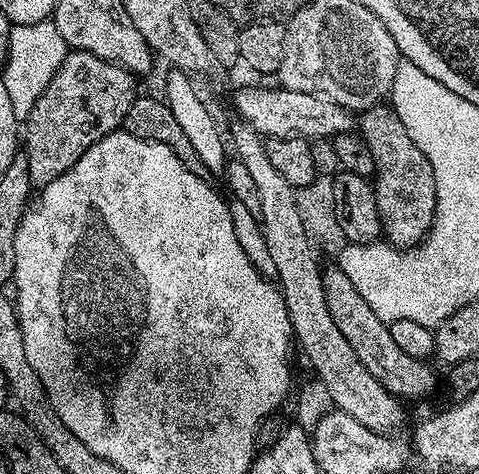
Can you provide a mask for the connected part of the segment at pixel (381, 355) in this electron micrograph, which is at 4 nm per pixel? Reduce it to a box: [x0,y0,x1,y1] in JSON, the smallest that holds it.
[321,269,437,400]

